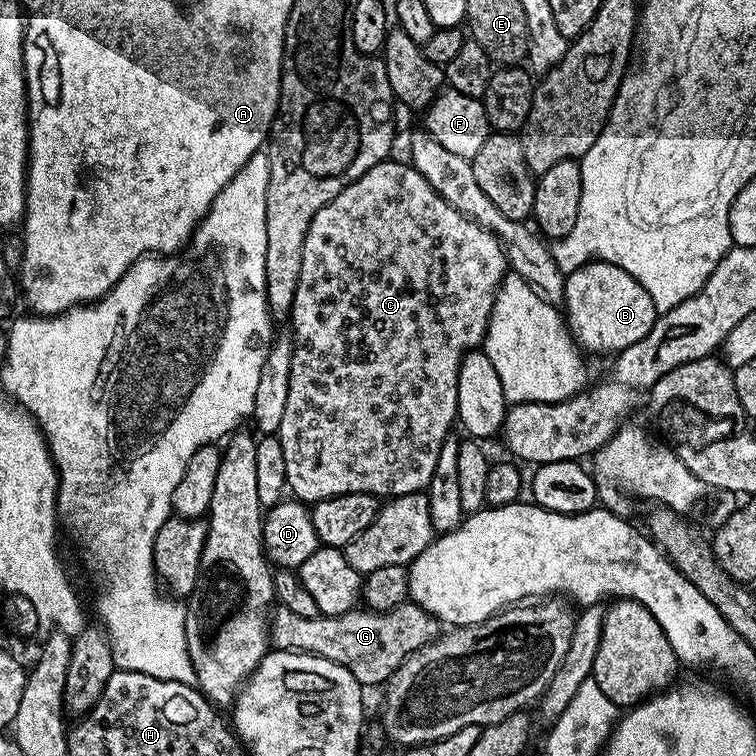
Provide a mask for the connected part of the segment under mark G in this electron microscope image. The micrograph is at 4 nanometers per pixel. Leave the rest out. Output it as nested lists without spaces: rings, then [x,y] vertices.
[[[411,602],[385,612],[353,610],[341,616],[319,615],[314,618],[302,618],[302,614],[294,614],[294,610],[280,606],[270,616],[270,644],[273,649],[309,652],[312,656],[326,658],[350,670],[361,686],[383,685],[399,670],[402,661],[435,640],[441,632],[441,621]]]

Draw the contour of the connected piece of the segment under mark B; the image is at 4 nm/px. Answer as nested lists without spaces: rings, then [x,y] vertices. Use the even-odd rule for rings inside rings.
[[[597,259],[589,260],[578,270],[565,275],[562,308],[573,340],[585,353],[618,354],[626,350],[626,346],[634,346],[638,338],[646,338],[658,315],[650,294],[642,290],[633,276],[618,266]]]

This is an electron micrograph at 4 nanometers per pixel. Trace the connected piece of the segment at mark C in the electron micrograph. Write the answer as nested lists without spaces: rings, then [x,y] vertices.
[[[395,158],[366,170],[362,178],[350,182],[350,186],[343,188],[329,204],[318,210],[318,214],[314,214],[314,222],[310,222],[310,230],[306,230],[306,242],[302,246],[302,274],[298,274],[298,290],[292,303],[290,335],[293,358],[290,362],[286,412],[278,433],[280,452],[284,455],[284,476],[292,491],[289,493],[295,499],[315,502],[338,494],[370,494],[391,498],[427,489],[434,466],[438,466],[442,442],[453,431],[457,419],[460,360],[465,352],[483,345],[496,295],[508,271],[508,260],[498,238],[490,234],[490,230],[478,226],[478,222],[454,210],[454,206],[442,199],[434,186],[430,186],[430,182],[426,182],[426,178],[422,178],[411,163],[399,164]]]

